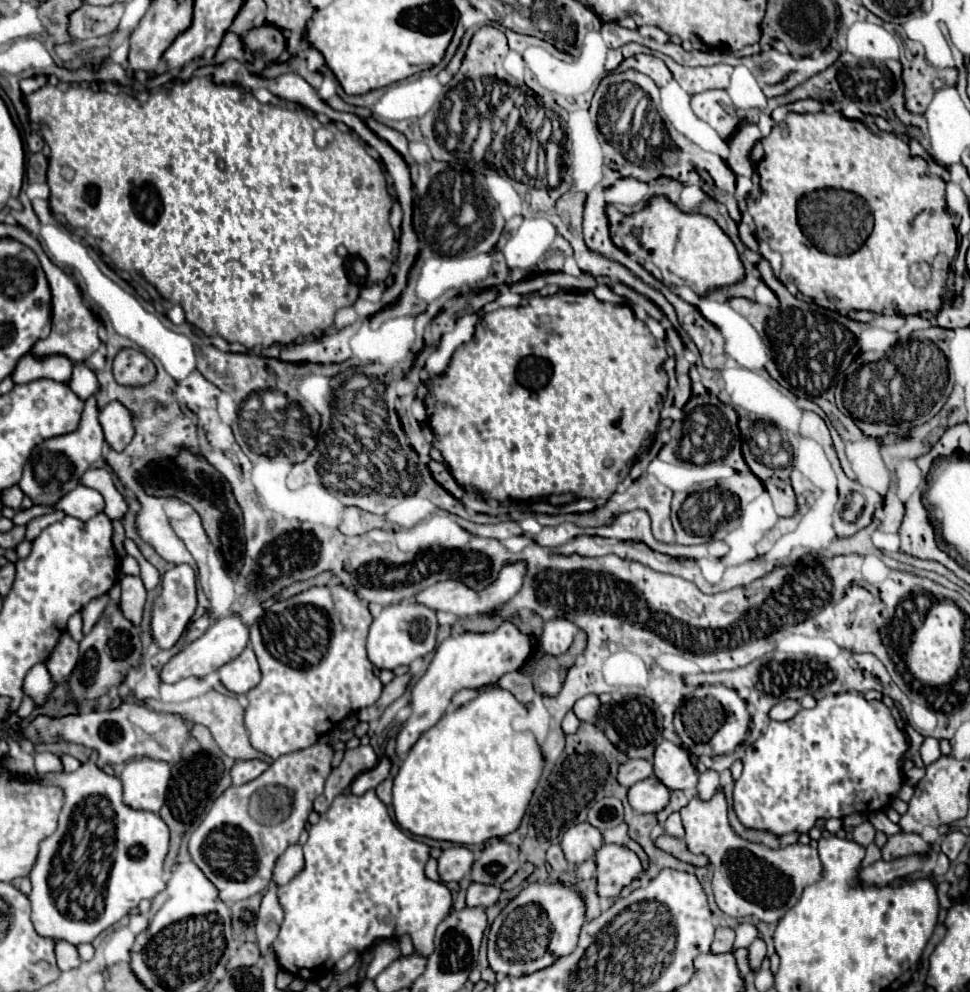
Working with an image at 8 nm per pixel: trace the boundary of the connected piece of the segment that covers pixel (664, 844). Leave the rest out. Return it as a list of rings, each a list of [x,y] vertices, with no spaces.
[[[660,835],[660,837],[656,839],[656,847],[662,849],[662,851],[666,851],[666,853],[670,853],[670,855],[674,855],[674,857],[680,859],[680,861],[690,863],[690,865],[696,865],[696,867],[708,865],[708,857],[690,853],[688,847],[686,847],[686,843],[684,843],[682,839],[676,839],[676,837],[670,837],[670,835]]]

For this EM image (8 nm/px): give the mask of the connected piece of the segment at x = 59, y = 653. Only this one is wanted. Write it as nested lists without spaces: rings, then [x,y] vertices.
[[[64,633],[58,641],[58,649],[54,649],[54,653],[50,655],[50,661],[46,661],[46,667],[50,675],[58,683],[62,683],[64,679],[70,677],[76,661],[78,661],[78,643],[68,633]]]

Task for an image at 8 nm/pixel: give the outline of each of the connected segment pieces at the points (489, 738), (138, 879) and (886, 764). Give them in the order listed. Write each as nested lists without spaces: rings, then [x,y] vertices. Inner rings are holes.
[[[490,687],[474,701],[446,713],[434,727],[424,731],[404,757],[393,780],[392,807],[398,825],[418,837],[460,845],[482,843],[490,837],[504,837],[516,831],[544,767],[534,733],[514,727],[514,717],[522,715],[526,715],[526,707],[518,703],[510,691]]]
[[[88,759],[86,763],[80,765],[80,769],[72,771],[72,773],[56,773],[50,775],[52,777],[52,785],[58,785],[64,791],[64,805],[60,809],[60,817],[58,817],[58,829],[46,837],[46,841],[42,841],[40,845],[40,853],[38,853],[38,861],[30,873],[30,881],[32,881],[32,891],[28,895],[30,903],[32,903],[32,923],[36,927],[36,933],[54,941],[68,941],[72,945],[80,945],[80,943],[92,943],[92,939],[102,933],[104,929],[108,929],[110,925],[114,925],[116,921],[120,921],[132,907],[136,907],[142,899],[154,899],[156,893],[160,893],[164,889],[164,879],[162,879],[162,863],[164,857],[168,853],[168,827],[166,823],[160,819],[158,813],[150,813],[150,811],[138,811],[132,809],[128,805],[124,805],[122,801],[122,781],[114,775],[104,773],[98,765],[96,759]]]
[[[856,693],[818,699],[814,709],[800,709],[788,721],[770,721],[760,739],[746,749],[742,775],[734,783],[734,811],[746,829],[764,829],[774,837],[794,831],[808,833],[818,819],[844,819],[852,813],[882,811],[890,797],[894,799],[902,789],[902,767],[908,749],[906,733],[882,701],[866,701]]]

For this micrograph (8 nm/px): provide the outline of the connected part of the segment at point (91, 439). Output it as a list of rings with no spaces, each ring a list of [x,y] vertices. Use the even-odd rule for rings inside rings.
[[[96,395],[86,399],[86,407],[82,413],[82,421],[76,431],[52,437],[42,441],[38,447],[32,449],[24,471],[20,479],[20,489],[24,495],[32,499],[36,505],[54,505],[60,501],[60,497],[72,489],[76,489],[82,483],[82,475],[86,469],[90,469],[98,459],[104,445],[104,435],[98,425],[98,407],[96,407]]]

